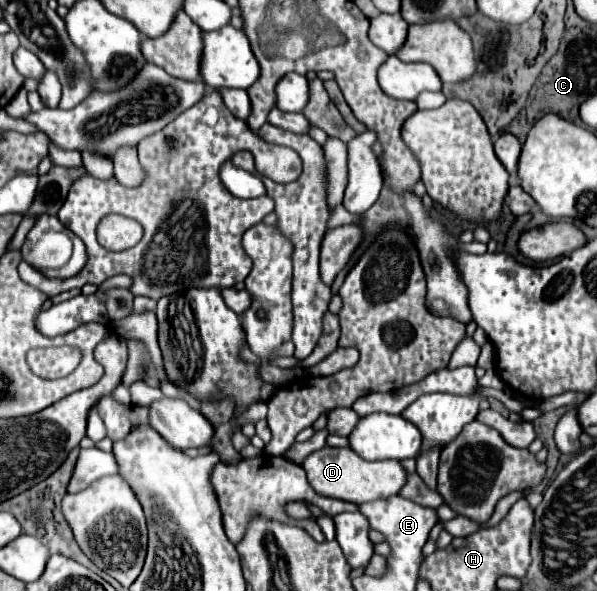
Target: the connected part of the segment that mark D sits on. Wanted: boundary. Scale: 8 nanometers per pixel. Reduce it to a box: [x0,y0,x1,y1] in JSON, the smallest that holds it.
[301,446,407,504]

